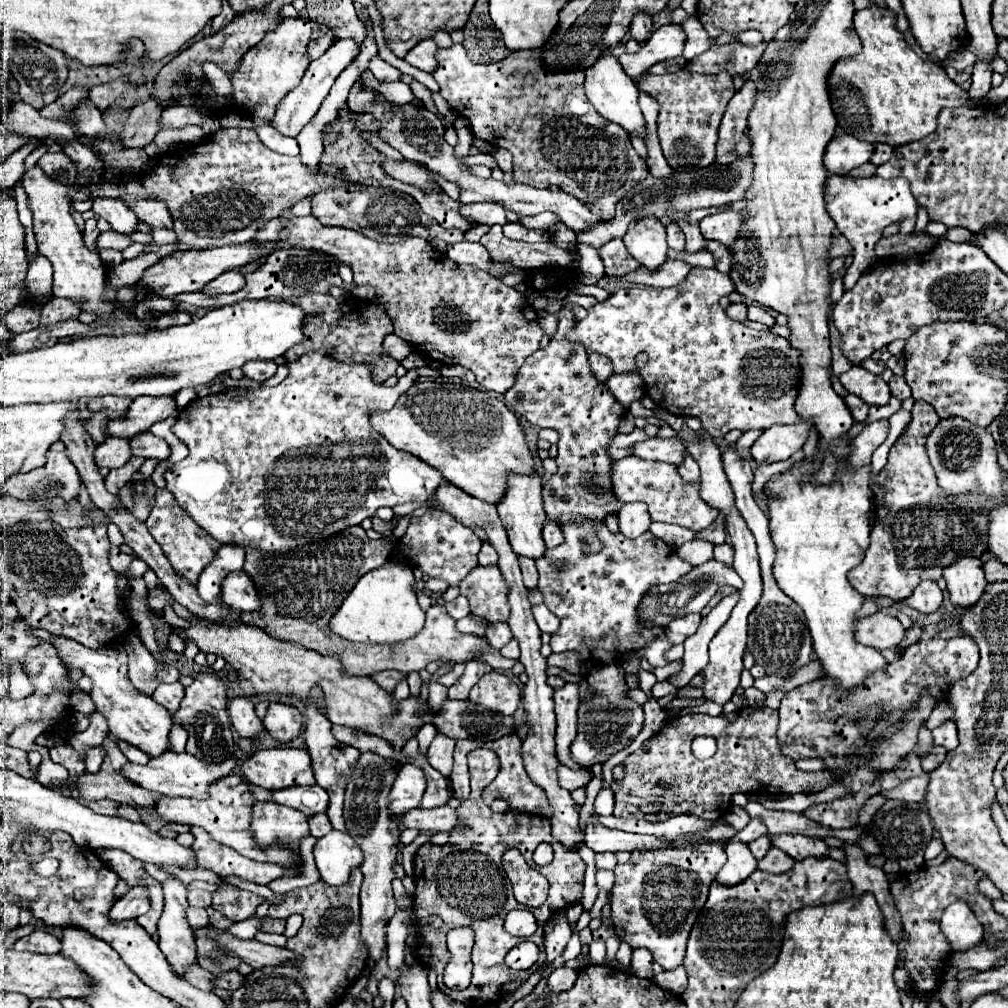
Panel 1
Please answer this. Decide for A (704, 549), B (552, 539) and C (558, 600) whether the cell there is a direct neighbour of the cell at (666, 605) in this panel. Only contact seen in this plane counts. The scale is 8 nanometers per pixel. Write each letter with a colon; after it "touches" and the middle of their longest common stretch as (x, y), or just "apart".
A: touches (703, 561)
B: apart
C: touches (649, 591)

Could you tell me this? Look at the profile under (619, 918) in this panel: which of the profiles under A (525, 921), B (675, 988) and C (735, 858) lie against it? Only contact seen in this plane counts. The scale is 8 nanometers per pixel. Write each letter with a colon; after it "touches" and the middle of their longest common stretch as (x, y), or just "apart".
A: apart
B: touches (674, 968)
C: touches (723, 865)

